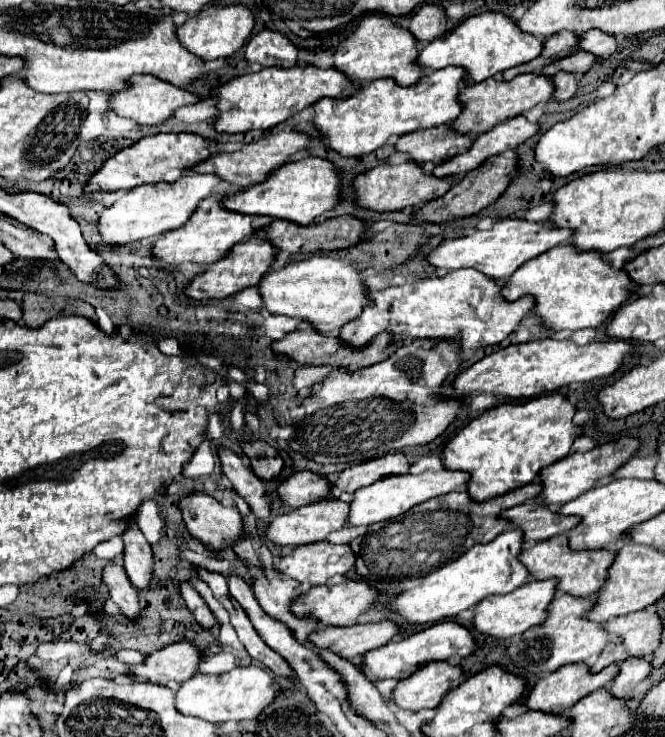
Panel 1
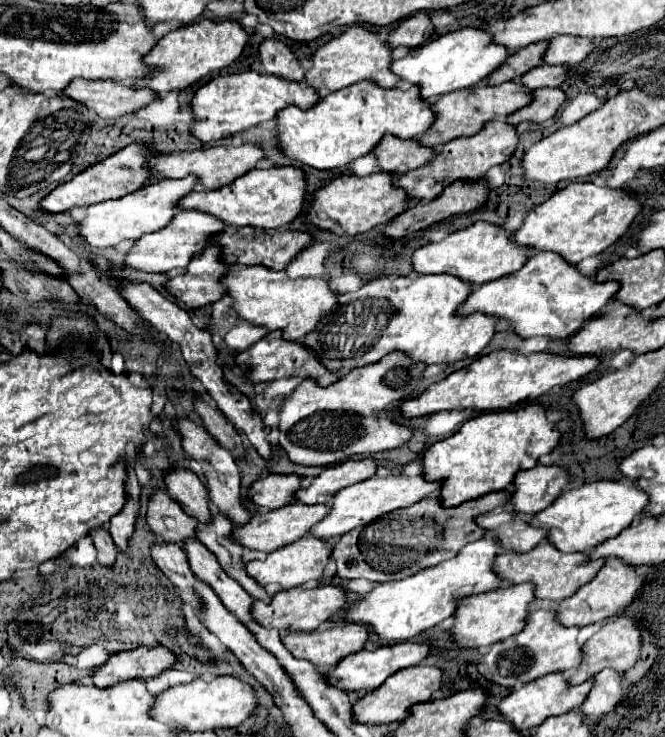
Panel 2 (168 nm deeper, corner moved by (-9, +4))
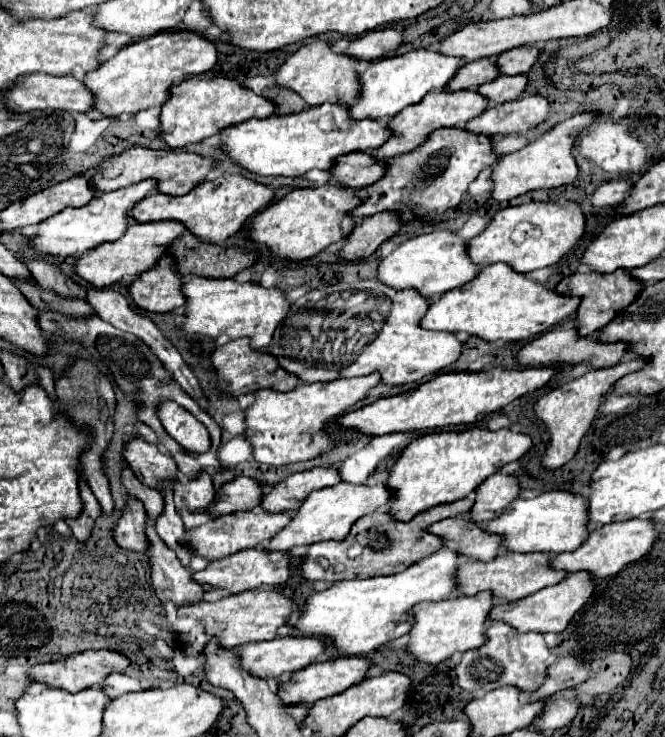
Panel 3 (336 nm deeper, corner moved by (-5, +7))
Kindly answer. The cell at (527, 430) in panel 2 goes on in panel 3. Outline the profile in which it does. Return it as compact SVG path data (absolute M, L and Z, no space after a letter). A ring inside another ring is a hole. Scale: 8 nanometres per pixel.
M469 426L465 430L435 430L415 438L391 468L387 486L395 492L391 514L401 520L411 520L419 512L433 506L471 498L479 484L499 472L505 464L519 460L533 446L531 436L501 428L497 432L485 426Z

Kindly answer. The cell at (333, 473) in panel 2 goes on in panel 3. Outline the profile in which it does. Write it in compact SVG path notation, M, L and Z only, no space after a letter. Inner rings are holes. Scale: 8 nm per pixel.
M317 466L305 472L297 472L283 482L279 482L275 488L267 490L261 504L267 512L295 512L303 504L303 498L309 496L311 492L339 484L341 476L339 470L329 466Z

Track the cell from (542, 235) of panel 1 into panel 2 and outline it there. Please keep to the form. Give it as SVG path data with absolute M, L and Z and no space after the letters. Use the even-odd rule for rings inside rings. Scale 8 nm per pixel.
M477 221L465 229L459 229L437 243L427 243L411 255L411 267L419 275L447 273L459 277L471 285L483 285L487 281L507 275L507 271L517 271L527 261L529 247L519 247L511 243L511 235L499 231L497 225Z

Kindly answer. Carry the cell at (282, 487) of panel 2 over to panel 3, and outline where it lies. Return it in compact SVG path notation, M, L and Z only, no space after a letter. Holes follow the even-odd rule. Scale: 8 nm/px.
M247 476L235 478L217 492L215 508L211 512L219 516L219 514L231 514L239 510L253 510L261 504L263 494L265 494L265 486L261 482Z

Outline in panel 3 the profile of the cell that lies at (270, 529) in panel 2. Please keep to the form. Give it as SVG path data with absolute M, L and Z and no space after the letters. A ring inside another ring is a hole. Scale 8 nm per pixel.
M265 510L233 512L233 514L211 518L207 524L197 526L193 534L187 534L187 542L195 554L209 558L209 560L217 560L217 558L225 558L225 556L237 554L241 550L253 548L257 544L269 544L271 538L275 536L275 532L283 530L289 522L291 522L291 514L287 514L287 512L283 512L283 514L273 514L273 512L265 512Z

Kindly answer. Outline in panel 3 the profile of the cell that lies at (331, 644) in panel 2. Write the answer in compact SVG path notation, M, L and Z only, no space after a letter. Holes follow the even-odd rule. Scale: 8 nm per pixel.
M279 636L275 640L245 644L245 646L241 646L239 654L241 654L243 666L251 674L255 674L255 676L273 676L273 678L279 680L281 676L303 670L305 666L313 664L325 652L325 648L327 648L327 644L325 644L323 638L315 638L315 636Z

